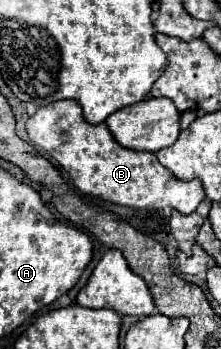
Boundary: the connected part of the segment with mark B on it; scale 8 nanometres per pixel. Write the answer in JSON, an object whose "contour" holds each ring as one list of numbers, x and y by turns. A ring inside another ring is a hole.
{"contour":[[59,100,39,108,27,120,27,132,35,146,49,152,69,174,73,184,89,196,109,200,119,206,131,208,175,208,183,214,191,214,205,198,199,180,177,180,167,168,163,168,153,152,135,152,123,148,111,136,105,124,89,124,81,114,81,106,75,100]]}

